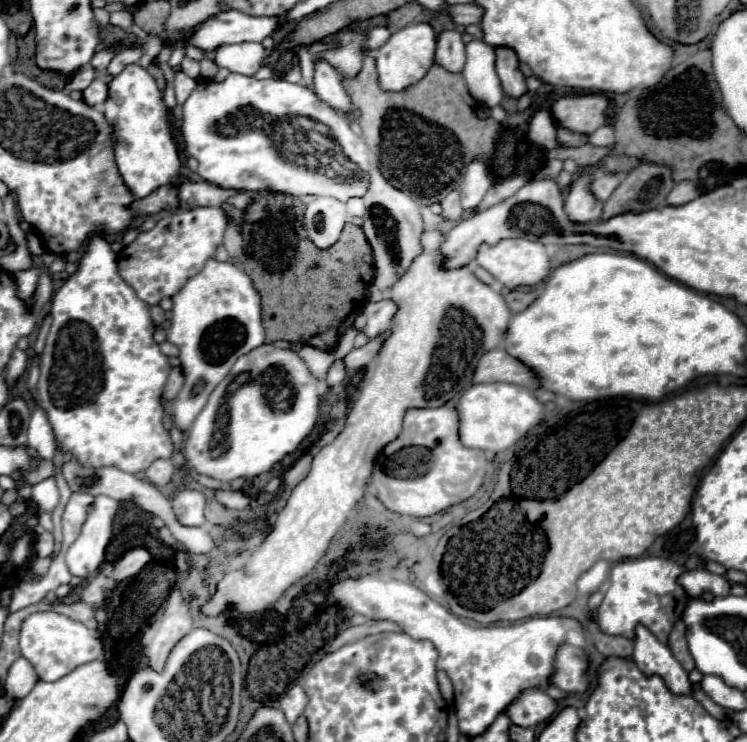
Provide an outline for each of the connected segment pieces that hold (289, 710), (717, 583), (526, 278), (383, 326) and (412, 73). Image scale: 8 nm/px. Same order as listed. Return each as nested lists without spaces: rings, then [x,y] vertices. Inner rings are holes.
[[[301,684],[291,686],[291,690],[287,690],[287,694],[283,694],[283,698],[279,698],[279,708],[285,712],[285,716],[291,724],[303,714],[305,706],[307,706],[307,694]]]
[[[695,568],[695,570],[685,570],[679,578],[677,578],[679,586],[687,592],[689,598],[697,598],[703,594],[713,592],[713,596],[727,596],[731,584],[727,586],[727,578],[725,576],[717,576],[711,574],[705,568]]]
[[[505,238],[493,246],[483,244],[479,246],[477,262],[511,290],[519,286],[535,286],[549,274],[549,256],[545,246],[527,238]]]
[[[381,300],[381,302],[365,304],[363,314],[367,316],[367,326],[363,328],[363,334],[369,340],[373,340],[379,334],[383,334],[389,328],[389,322],[391,322],[395,310],[397,310],[397,306],[391,300]]]
[[[427,22],[407,24],[405,28],[391,34],[391,38],[377,50],[377,72],[383,90],[403,90],[415,82],[419,82],[427,70],[433,66],[437,46],[435,28]]]

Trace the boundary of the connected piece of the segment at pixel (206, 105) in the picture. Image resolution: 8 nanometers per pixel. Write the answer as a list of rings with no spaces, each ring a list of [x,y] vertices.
[[[229,74],[223,82],[201,82],[181,106],[181,134],[189,156],[199,160],[197,174],[223,188],[273,190],[293,196],[333,196],[341,202],[351,196],[363,196],[371,170],[371,150],[361,136],[355,136],[349,122],[331,106],[319,100],[311,88],[269,78],[255,80],[253,76]]]

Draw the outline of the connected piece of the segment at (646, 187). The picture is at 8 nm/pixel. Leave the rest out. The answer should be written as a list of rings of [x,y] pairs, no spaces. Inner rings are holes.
[[[641,162],[623,178],[619,188],[605,202],[601,218],[663,206],[665,196],[671,192],[673,186],[675,180],[671,166]]]

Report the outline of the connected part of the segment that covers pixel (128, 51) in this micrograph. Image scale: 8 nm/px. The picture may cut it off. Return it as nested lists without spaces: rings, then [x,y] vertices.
[[[131,46],[131,48],[121,48],[117,52],[117,56],[111,60],[111,64],[107,66],[107,74],[119,74],[123,70],[123,66],[129,66],[129,64],[135,64],[141,60],[143,56],[143,46]]]

